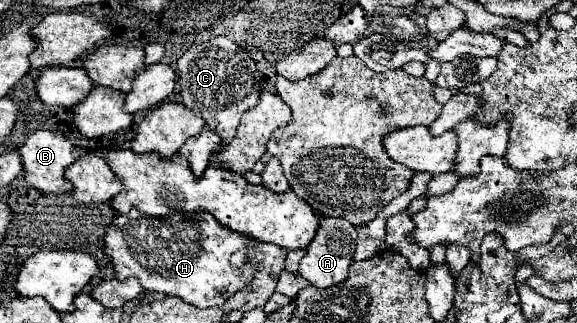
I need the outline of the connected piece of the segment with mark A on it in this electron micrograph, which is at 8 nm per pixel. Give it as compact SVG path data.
M325 216L321 218L319 230L313 242L307 246L307 254L301 258L299 274L317 288L329 288L329 286L341 284L343 280L347 280L355 246L357 246L357 228L351 226L345 218Z

